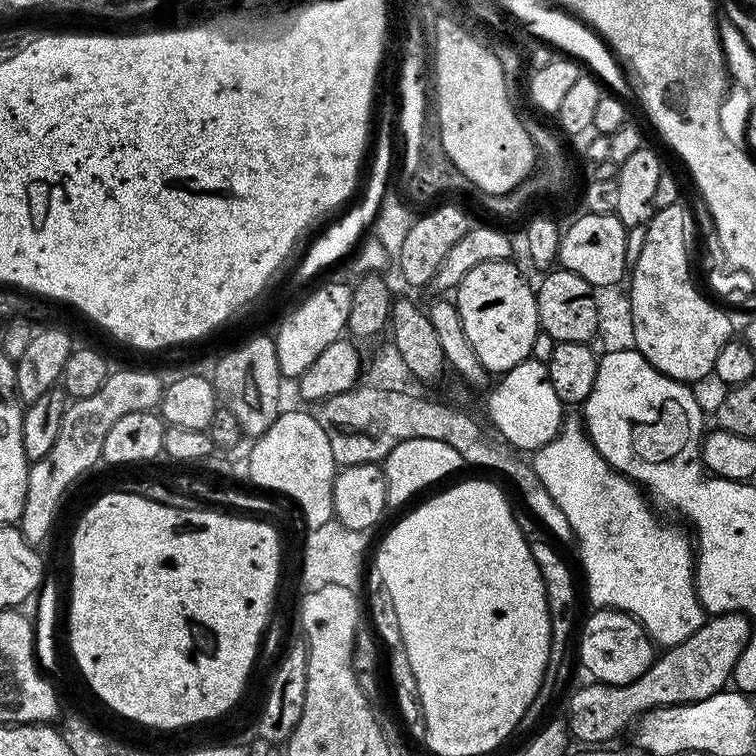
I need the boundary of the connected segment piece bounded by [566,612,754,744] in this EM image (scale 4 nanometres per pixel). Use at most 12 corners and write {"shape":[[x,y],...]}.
{"shape":[[709,615],[622,686],[588,682],[569,733],[604,744],[645,712],[713,697],[753,621]]}

